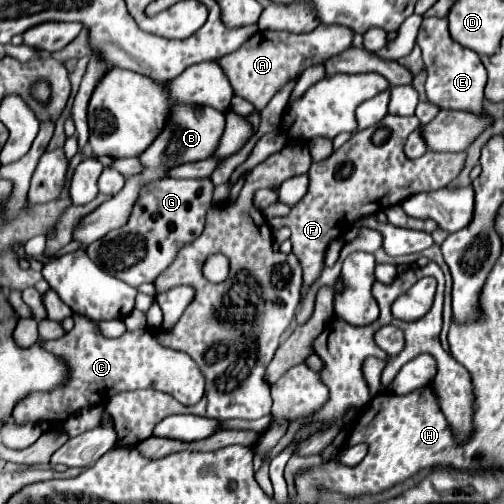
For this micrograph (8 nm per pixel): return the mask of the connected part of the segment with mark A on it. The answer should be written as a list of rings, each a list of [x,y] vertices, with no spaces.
[[[322,23],[314,31],[304,35],[294,35],[288,31],[256,31],[240,49],[224,55],[218,63],[224,67],[224,73],[228,75],[234,93],[250,101],[258,111],[262,111],[284,83],[300,75],[310,65],[324,63],[332,55],[338,55],[350,45],[352,29],[336,23]]]

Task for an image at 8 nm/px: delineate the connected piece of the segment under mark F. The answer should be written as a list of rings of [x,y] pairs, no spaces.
[[[386,115],[378,127],[352,133],[352,137],[334,151],[328,159],[312,163],[308,171],[308,191],[292,207],[286,217],[278,219],[278,225],[286,225],[292,231],[292,251],[300,259],[304,269],[304,293],[308,285],[324,269],[326,247],[342,237],[360,217],[376,215],[386,207],[398,205],[414,193],[436,191],[446,187],[458,177],[464,165],[464,153],[432,153],[426,151],[418,159],[404,159],[404,139],[418,127],[418,119]]]

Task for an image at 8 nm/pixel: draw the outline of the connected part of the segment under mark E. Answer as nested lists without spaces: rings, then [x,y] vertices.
[[[436,17],[424,19],[418,31],[418,47],[422,49],[422,59],[428,71],[426,79],[428,101],[446,111],[468,111],[474,115],[484,115],[482,99],[486,85],[486,69],[472,49],[462,47],[450,37],[448,21]]]

